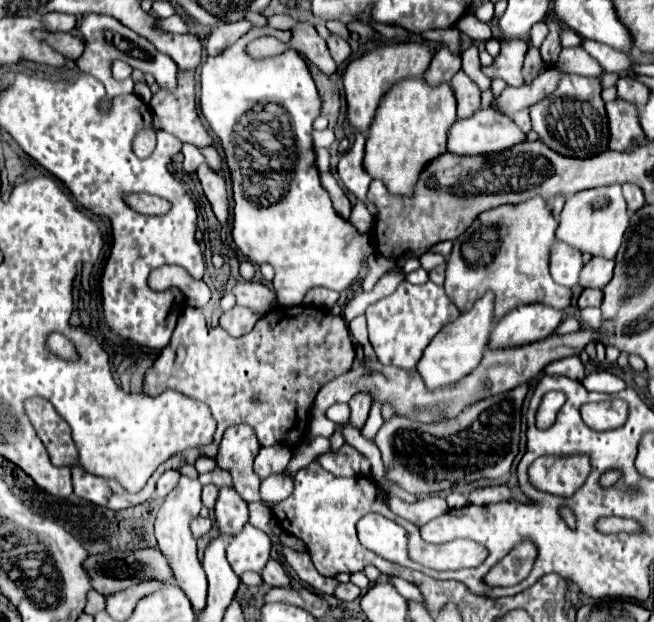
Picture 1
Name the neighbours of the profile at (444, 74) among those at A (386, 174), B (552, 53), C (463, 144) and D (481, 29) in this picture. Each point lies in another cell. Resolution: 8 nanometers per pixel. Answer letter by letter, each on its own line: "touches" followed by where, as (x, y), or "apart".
A: touches (433, 86)
B: apart
C: apart
D: apart

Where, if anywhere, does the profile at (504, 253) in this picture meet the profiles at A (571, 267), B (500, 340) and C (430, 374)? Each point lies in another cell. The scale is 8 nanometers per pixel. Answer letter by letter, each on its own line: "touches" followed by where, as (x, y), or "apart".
A: touches (549, 270)
B: touches (532, 303)
C: touches (482, 297)

